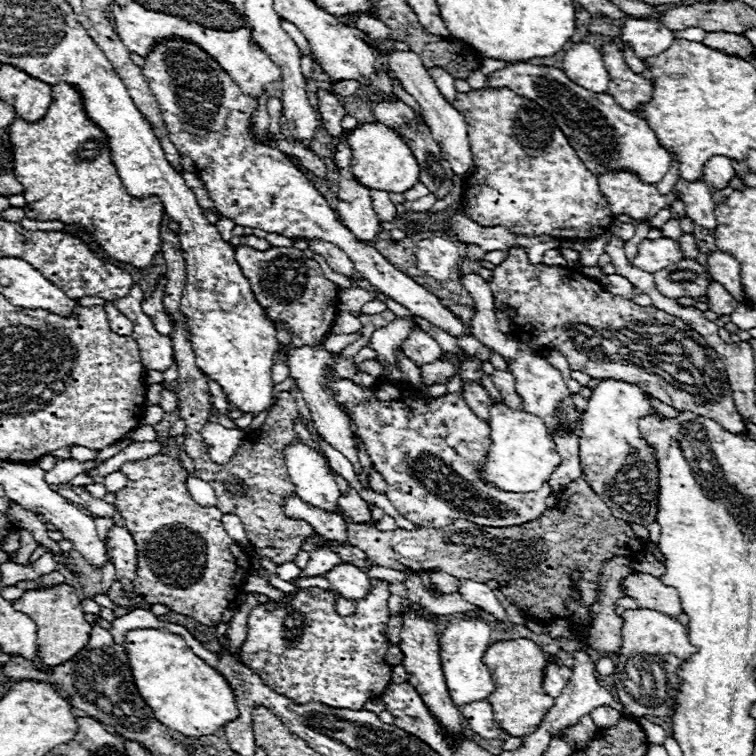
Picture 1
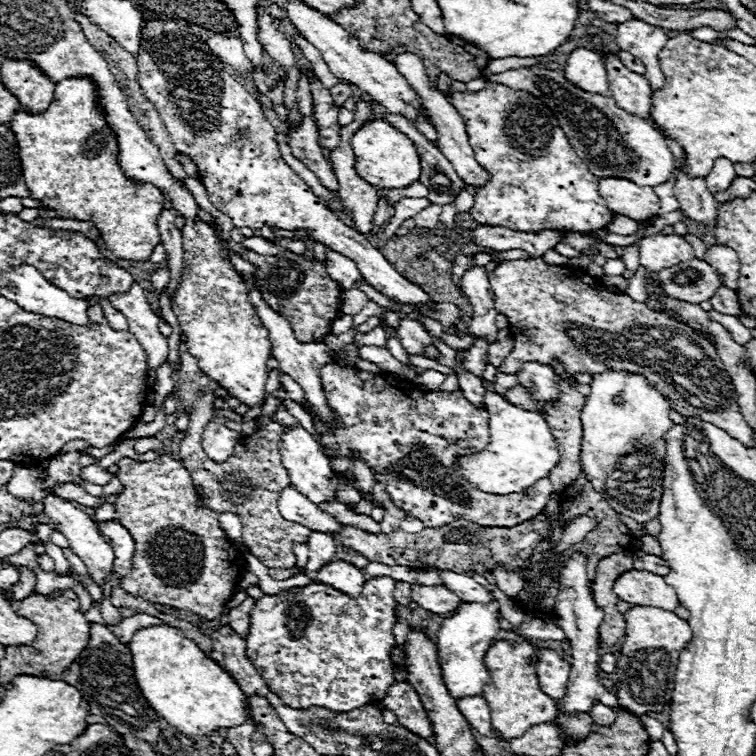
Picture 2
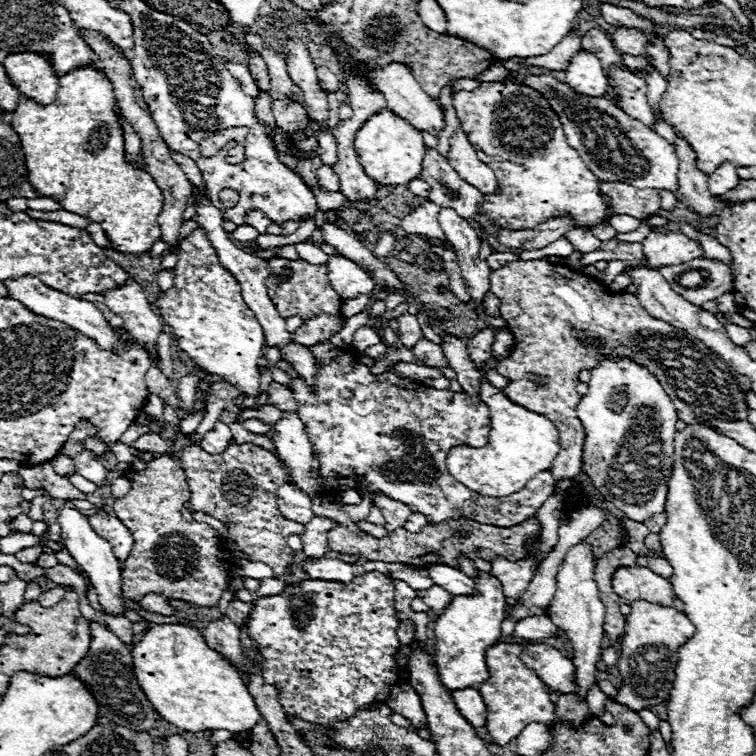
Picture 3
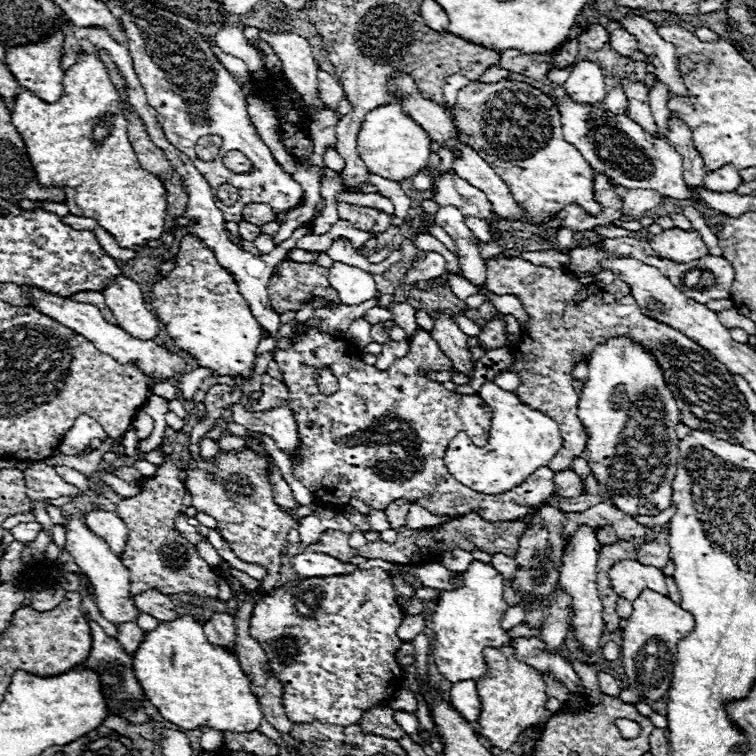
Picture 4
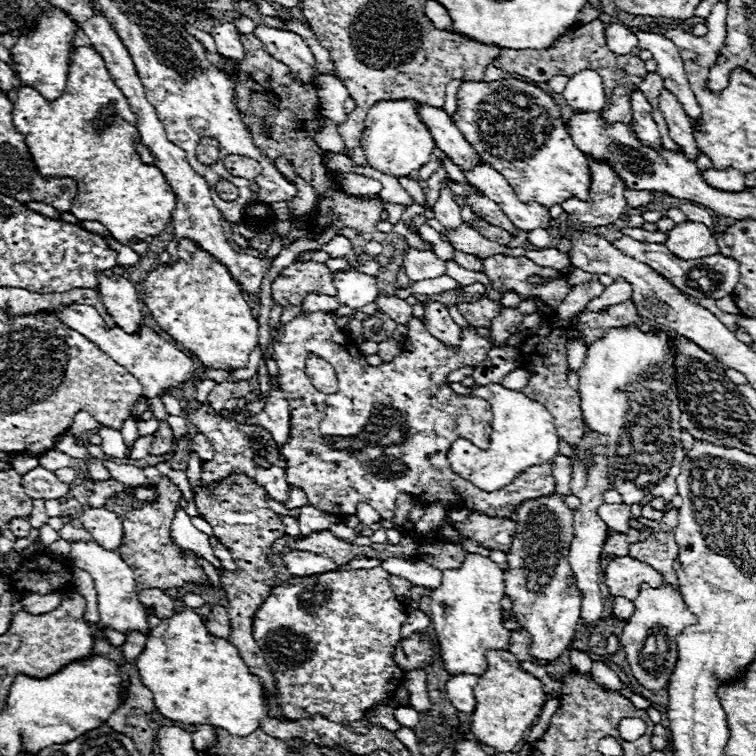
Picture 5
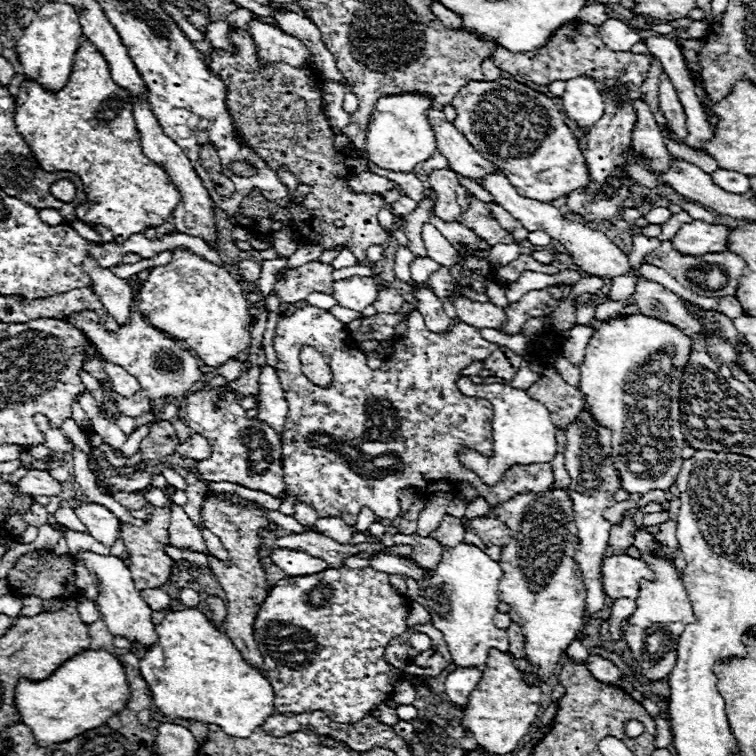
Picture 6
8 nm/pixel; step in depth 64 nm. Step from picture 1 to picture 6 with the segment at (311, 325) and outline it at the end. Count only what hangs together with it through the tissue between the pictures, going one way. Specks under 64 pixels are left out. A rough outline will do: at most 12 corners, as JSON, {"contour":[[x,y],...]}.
{"contour":[[308,262],[274,284],[280,302],[332,294],[330,264]]}

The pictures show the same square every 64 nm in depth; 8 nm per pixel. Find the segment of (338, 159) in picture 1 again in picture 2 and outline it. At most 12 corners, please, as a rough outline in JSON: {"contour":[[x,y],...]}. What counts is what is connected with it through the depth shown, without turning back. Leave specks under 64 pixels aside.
{"contour":[[358,100],[354,120],[340,128],[332,168],[338,198],[356,230],[370,232],[378,190],[356,172],[350,146],[364,122],[374,116]]}

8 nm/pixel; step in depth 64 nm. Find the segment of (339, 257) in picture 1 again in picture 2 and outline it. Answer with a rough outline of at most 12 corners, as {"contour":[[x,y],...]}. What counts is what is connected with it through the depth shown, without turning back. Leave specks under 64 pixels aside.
{"contour":[[326,248],[328,276],[340,290],[354,290],[364,276],[340,252]]}

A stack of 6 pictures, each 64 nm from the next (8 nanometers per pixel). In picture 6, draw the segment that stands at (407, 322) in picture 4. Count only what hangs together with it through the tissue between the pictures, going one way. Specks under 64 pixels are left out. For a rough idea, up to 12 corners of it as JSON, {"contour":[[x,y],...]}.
{"contour":[[378,286],[378,314],[396,314],[404,304],[398,290]]}

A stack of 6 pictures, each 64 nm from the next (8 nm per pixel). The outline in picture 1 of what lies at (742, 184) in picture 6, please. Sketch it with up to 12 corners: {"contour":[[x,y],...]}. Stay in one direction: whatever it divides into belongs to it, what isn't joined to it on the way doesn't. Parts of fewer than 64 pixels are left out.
{"contour":[[712,156],[702,180],[708,188],[722,190],[736,176],[732,160]]}

